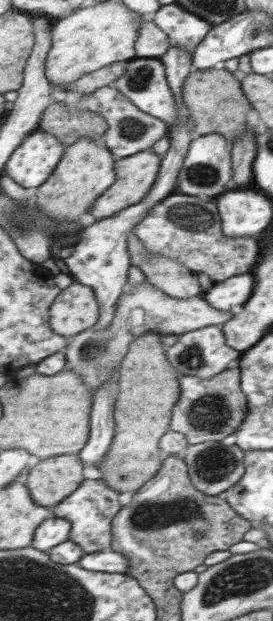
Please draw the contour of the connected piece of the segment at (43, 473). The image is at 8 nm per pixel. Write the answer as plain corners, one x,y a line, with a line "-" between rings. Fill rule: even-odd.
80,454
36,460
27,480
32,497
40,506
55,509
86,481
85,461

